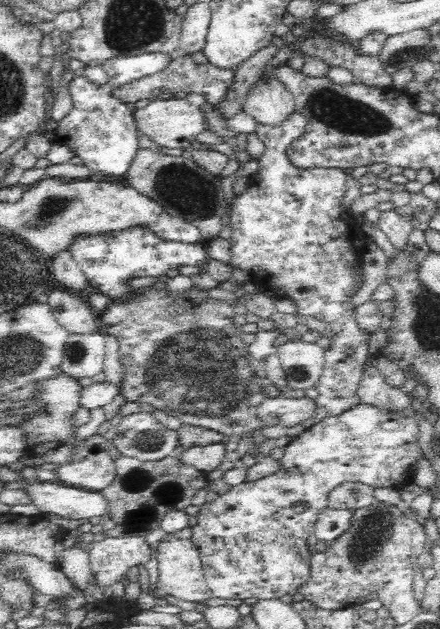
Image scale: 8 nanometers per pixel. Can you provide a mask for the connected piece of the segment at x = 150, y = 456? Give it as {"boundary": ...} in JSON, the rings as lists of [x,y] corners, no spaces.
{"boundary":[[[137,412],[123,417],[118,431],[112,441],[123,457],[159,461],[179,452],[178,430],[167,429],[151,412]]]}

